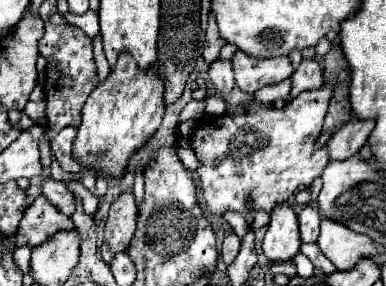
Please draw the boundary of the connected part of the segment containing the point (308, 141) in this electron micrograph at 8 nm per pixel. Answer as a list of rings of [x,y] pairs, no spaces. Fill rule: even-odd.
[[[323,84],[319,90],[307,90],[301,92],[297,98],[287,102],[281,110],[267,108],[265,104],[249,104],[249,114],[237,114],[237,116],[209,116],[203,122],[197,124],[191,144],[195,148],[195,154],[201,162],[197,168],[197,174],[201,178],[201,188],[207,202],[207,212],[213,216],[221,216],[225,210],[237,210],[245,216],[247,222],[253,220],[255,212],[263,208],[265,212],[271,212],[277,202],[289,200],[295,190],[309,188],[313,180],[323,172],[323,168],[329,162],[327,146],[317,148],[315,142],[321,136],[323,128],[323,116],[327,114],[327,104],[331,100],[331,88]],[[247,198],[253,198],[253,208],[247,210]]]

